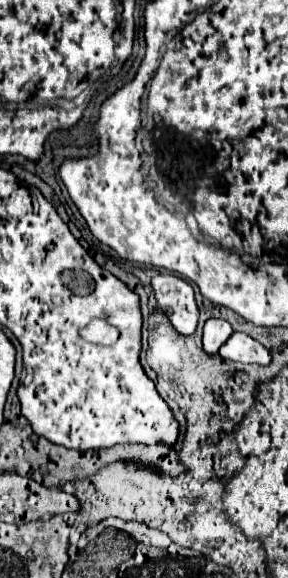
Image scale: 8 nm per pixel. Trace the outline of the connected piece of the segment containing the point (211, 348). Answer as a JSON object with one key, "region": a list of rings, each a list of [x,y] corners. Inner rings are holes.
{"region":[[[210,318],[204,324],[204,352],[208,354],[218,354],[220,346],[232,336],[232,326],[226,320]]]}

